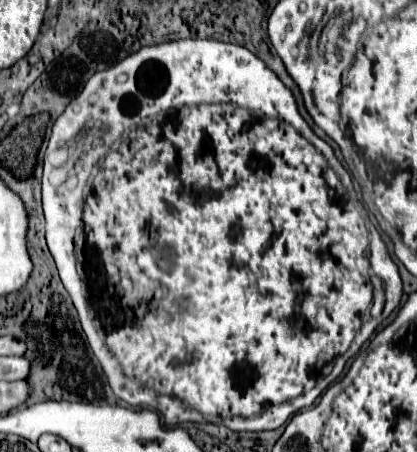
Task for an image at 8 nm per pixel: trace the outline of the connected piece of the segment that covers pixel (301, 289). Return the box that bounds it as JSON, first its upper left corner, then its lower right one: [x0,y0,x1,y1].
[43,38,401,432]

